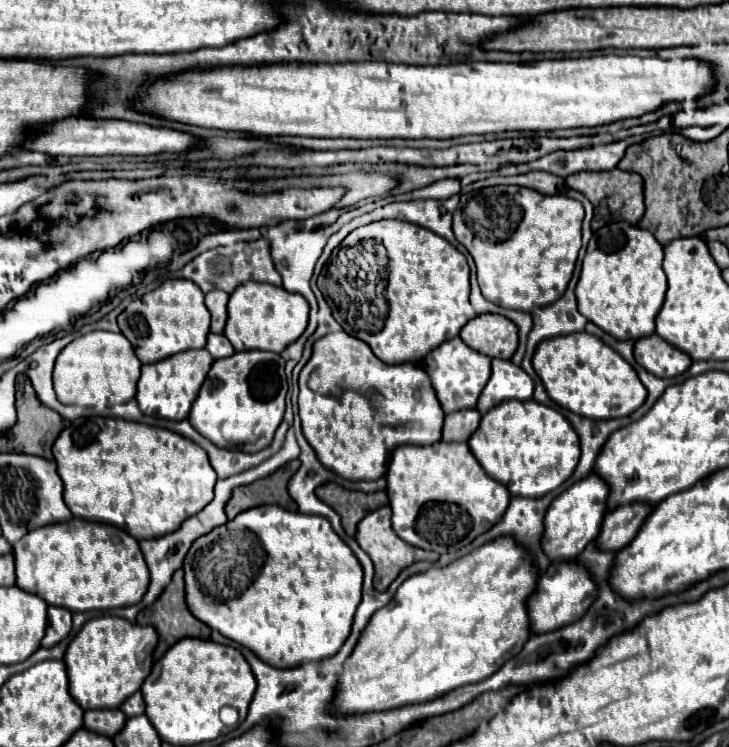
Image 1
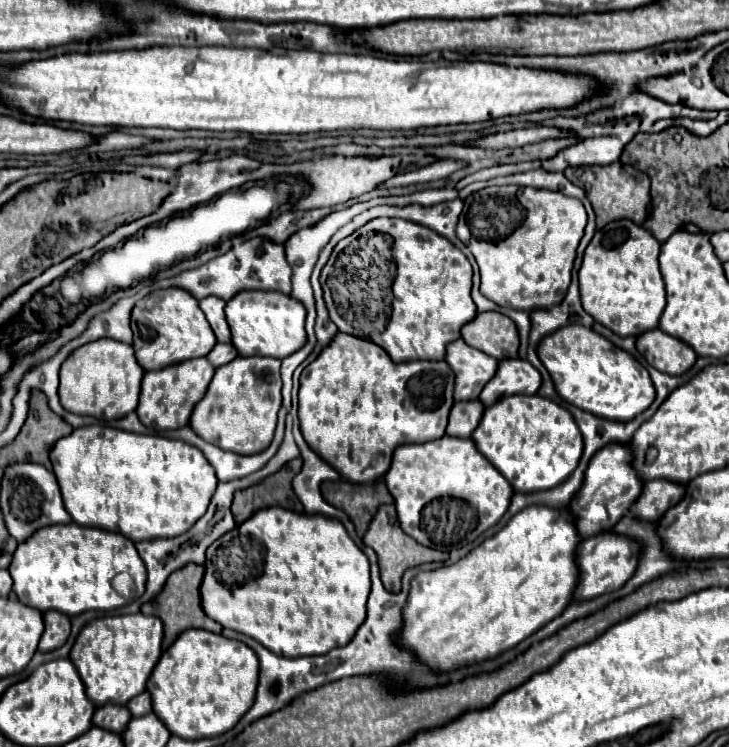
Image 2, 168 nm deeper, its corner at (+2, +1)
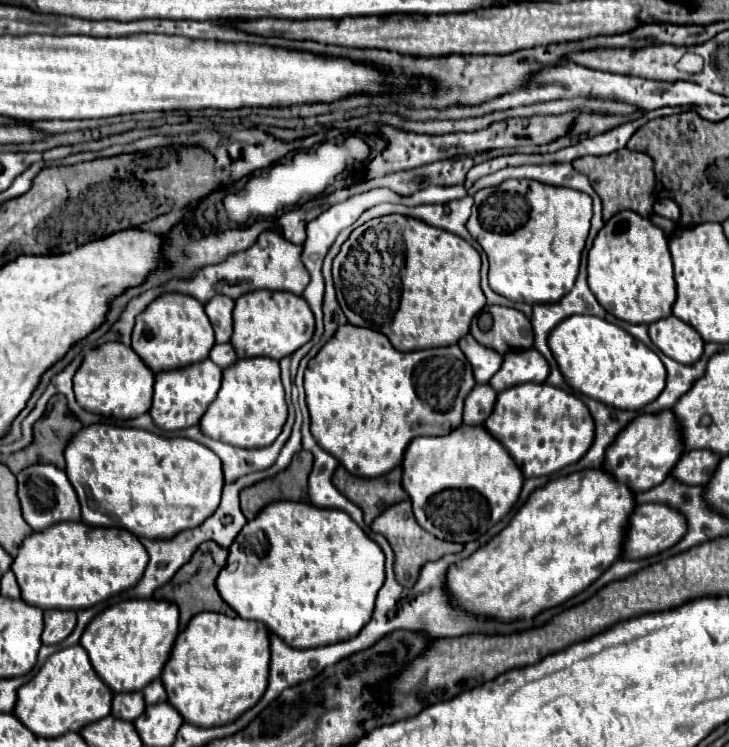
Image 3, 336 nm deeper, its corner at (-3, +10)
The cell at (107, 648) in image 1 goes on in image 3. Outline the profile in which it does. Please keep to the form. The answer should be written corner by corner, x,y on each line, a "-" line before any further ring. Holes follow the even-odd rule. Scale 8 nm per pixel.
123,600
97,614
81,636
81,646
89,652
99,678
113,692
133,692
145,688
161,676
169,652
179,634
179,608
167,600

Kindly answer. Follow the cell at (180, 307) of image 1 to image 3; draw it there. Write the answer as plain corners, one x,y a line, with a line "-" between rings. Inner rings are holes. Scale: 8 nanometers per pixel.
163,294
143,314
137,316
133,328
133,350
155,374
163,370
175,370
181,366
197,364
209,358
215,336
209,318
203,312
203,304
185,294

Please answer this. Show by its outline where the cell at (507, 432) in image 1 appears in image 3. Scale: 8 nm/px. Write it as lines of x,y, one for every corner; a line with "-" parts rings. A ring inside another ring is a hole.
531,382
499,392
495,410
485,422
485,428
507,448
507,452
513,456
517,466
523,468
525,478
547,476
561,470
567,464
575,464
589,450
593,442
593,432
595,432
593,416
575,394
569,394
551,384
531,384

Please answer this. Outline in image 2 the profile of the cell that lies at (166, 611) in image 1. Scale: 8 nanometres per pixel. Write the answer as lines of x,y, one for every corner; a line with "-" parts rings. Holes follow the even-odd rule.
188,563
186,567
178,569
176,573
172,573
164,585
164,589
156,595
154,599
154,607
156,607
156,617
160,617
160,621
164,623
164,639
162,639
162,649
166,651
174,641
176,637
186,631
186,629
204,629
204,631
210,631
210,633
220,633
222,627
208,619
200,607
200,595
198,595
198,587
200,587
200,581
202,581
202,573
204,573
204,567
202,565
196,565
196,563

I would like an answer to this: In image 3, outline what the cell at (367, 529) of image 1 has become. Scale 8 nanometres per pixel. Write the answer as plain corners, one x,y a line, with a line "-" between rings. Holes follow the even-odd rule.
409,500
387,508
379,518
375,518
371,528
375,532
383,534
389,540
389,544
391,544
391,548
395,552
395,576
397,576
397,582
401,586
407,586
407,588
413,588
413,584
417,582
417,576
419,576
425,562
439,560
445,554
457,554
457,552
463,550
461,544
439,540
433,534
425,532
421,526
419,526
419,544
417,544
417,520
415,520
415,516
411,512
411,502

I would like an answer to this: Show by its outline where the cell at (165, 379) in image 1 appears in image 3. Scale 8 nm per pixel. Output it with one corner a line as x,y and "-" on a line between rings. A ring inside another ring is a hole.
203,360
199,364
191,364
179,370
159,372
155,378
153,406
149,410
155,426
159,426
161,430
181,430
199,424
207,406
215,400
219,386
221,386
221,368
211,360

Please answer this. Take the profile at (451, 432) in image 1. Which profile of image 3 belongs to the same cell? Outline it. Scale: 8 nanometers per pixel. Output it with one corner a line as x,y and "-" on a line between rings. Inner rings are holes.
477,384
473,392
465,400
465,412
463,412
463,424
483,424
495,406
493,388
489,384

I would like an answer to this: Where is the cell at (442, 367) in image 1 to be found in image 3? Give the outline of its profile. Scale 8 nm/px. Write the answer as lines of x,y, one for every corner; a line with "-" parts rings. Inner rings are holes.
471,334
463,336
459,340
459,348
463,350
463,354
467,356
471,368
473,368
473,376
477,380
477,384
485,384
491,380
491,376
501,368
503,356
491,348
481,346

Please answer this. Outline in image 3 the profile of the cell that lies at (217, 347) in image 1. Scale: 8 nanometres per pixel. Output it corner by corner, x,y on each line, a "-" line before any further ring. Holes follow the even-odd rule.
215,344
213,350
211,350
211,354
209,354
209,358
211,358
217,366
221,366
223,370
229,368
229,366
237,360
235,350
233,350
231,344

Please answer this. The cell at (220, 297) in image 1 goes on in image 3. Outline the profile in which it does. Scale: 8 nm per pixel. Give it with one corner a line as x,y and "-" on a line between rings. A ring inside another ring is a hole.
213,296
207,304
205,304
205,314
215,330
215,342
223,344
231,340
233,334
233,306
235,302
227,296

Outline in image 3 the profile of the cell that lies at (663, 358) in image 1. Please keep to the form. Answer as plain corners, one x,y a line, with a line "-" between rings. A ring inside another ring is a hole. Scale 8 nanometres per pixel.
675,316
649,324
649,336
665,356
681,364
695,364
703,354
705,342
699,332

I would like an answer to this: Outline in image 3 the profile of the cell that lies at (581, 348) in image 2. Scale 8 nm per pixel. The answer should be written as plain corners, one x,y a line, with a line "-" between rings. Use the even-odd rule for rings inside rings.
569,316
549,336
549,348
565,382
603,404
639,410
653,402
665,388
665,366
659,356
623,328
597,316

